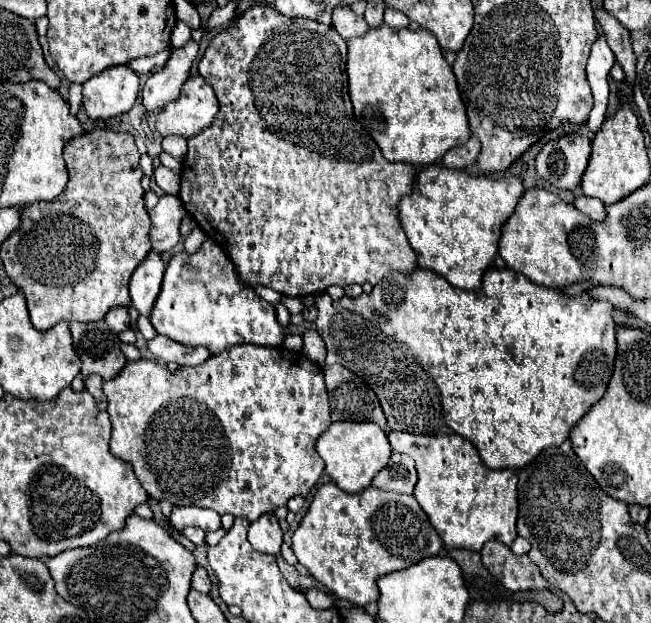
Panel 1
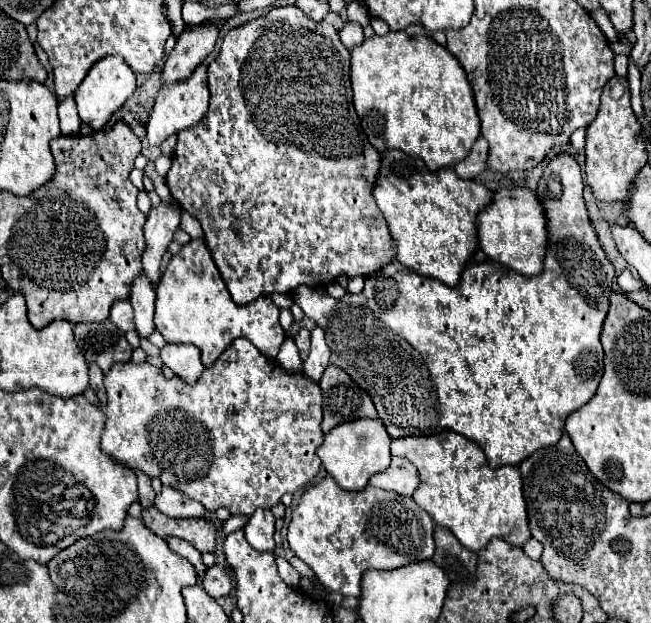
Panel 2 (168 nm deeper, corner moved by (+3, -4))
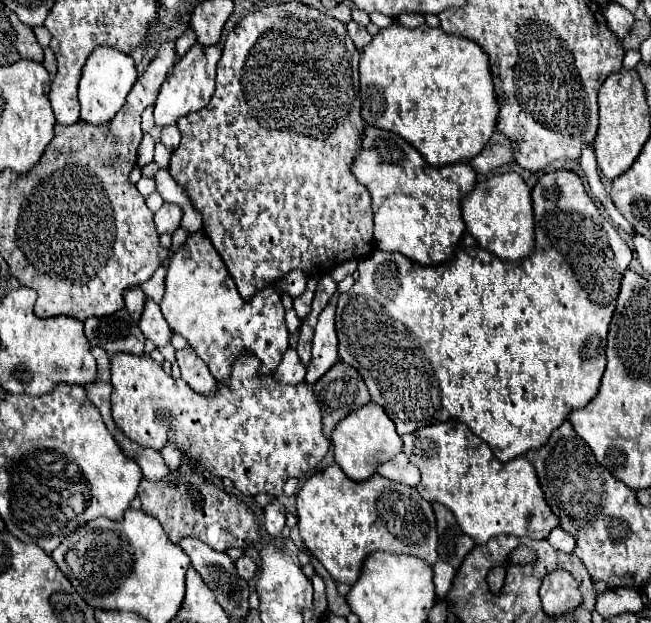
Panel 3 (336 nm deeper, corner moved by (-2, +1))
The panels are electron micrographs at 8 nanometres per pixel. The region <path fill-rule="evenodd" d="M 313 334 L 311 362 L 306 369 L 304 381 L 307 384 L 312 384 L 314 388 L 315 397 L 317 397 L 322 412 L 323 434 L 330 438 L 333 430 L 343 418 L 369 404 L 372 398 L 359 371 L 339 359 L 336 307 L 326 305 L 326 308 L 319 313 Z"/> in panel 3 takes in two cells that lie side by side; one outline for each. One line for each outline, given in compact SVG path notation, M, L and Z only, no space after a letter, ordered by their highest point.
M326 305L319 313L318 322L313 331L311 362L304 381L315 384L331 366L340 361L338 355L338 337L336 331L336 307Z
M342 361L331 366L312 386L322 412L323 434L327 438L343 418L372 401L359 371Z

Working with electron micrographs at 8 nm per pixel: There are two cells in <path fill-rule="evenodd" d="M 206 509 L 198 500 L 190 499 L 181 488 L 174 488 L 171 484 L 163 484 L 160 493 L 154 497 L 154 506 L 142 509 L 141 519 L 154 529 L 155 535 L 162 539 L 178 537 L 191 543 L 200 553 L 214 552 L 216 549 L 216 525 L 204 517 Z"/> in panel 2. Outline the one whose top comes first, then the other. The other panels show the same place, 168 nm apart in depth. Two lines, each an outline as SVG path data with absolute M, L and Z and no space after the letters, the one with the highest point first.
M163 484L160 493L154 497L154 506L164 515L173 518L204 516L206 509L198 500L190 499L181 488Z
M150 506L142 509L141 519L164 540L167 537L185 539L203 554L216 549L216 525L204 516L173 518Z

